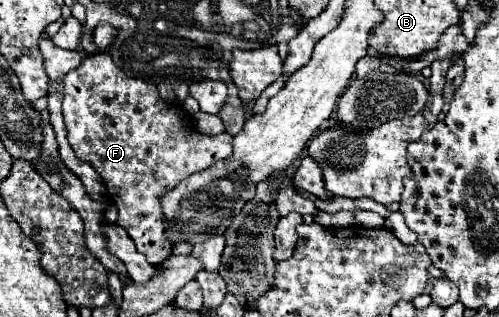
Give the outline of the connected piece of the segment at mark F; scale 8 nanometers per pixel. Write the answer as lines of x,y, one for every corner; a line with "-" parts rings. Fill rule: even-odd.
96,53
82,59
80,67
72,69
64,77
64,105
62,115
66,123
66,133
72,149
80,159
88,161
98,175
102,177
104,185
108,187
108,197
118,207
118,225
122,225
128,235
134,239
136,249
152,263
160,265
172,249
172,243
168,237
164,237
164,223
162,223
162,207
160,197
174,189
182,179
186,179
192,173
200,173
208,169
216,161
224,161
232,155
232,139
228,133
206,137
196,131
192,123
186,121
186,115
182,109
166,103
160,99
158,89
154,83
148,83
144,79
128,77
124,71
120,71
108,53

